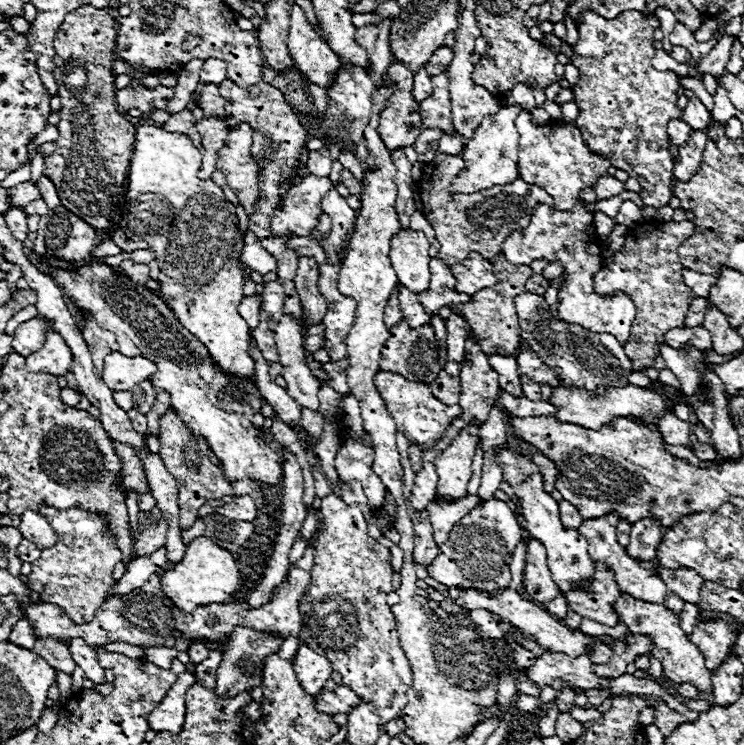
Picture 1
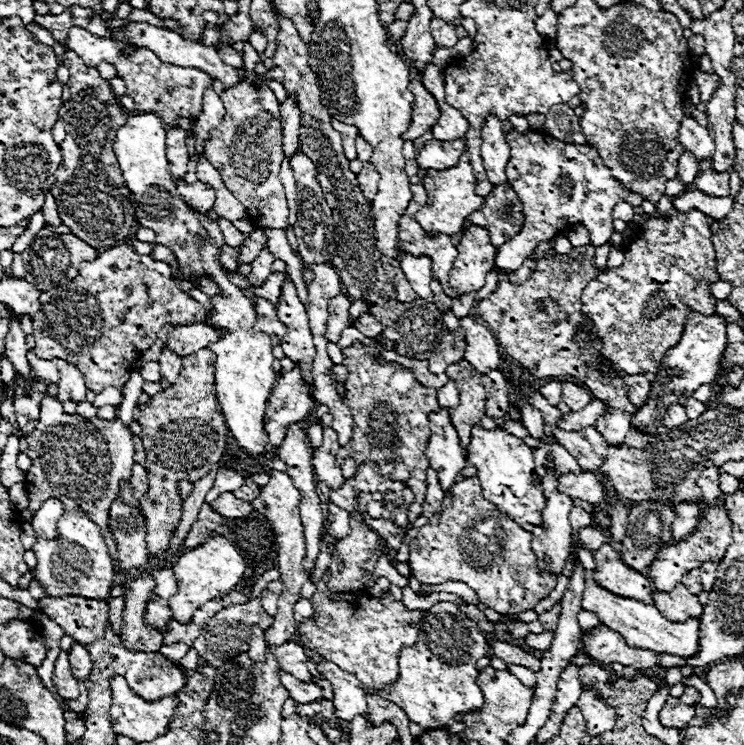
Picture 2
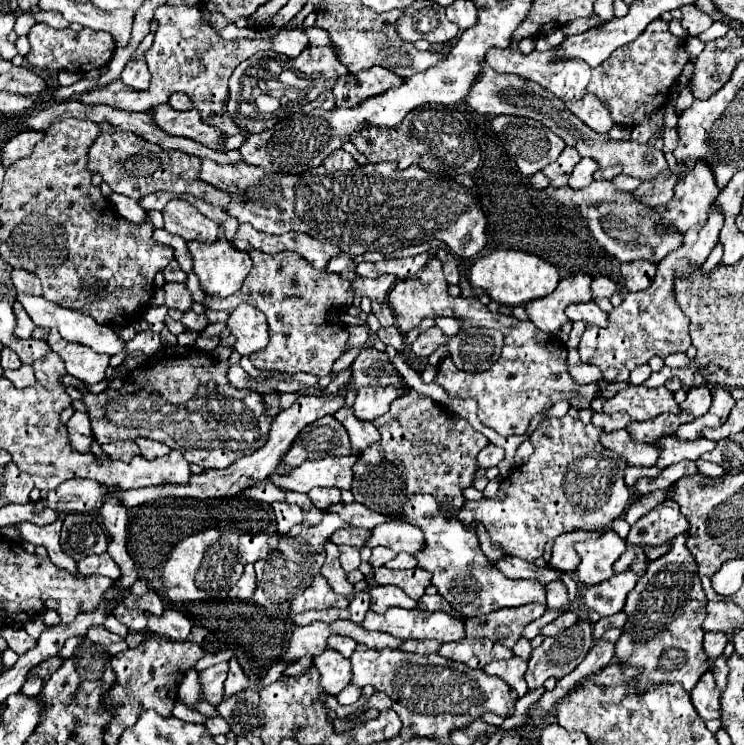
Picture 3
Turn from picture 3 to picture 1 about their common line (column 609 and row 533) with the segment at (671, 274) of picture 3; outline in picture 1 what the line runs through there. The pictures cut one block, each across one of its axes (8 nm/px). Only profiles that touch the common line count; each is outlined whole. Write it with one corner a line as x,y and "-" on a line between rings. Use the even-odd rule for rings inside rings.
330,494
326,498
322,498
322,516
324,516
324,522
326,522
326,530
322,534
318,534
312,542
314,542
314,566
312,566
312,584
310,584
310,590
308,594
300,600
300,612
304,616
304,628
298,636
310,646
314,648
314,652
318,652
320,656
326,656
332,664
334,664
334,670
338,670
342,674
342,684
350,686
358,696
370,700
376,708
376,716
380,718
380,724
386,724
394,718
400,716
400,710
406,706
406,692
412,684
412,670
410,670
410,662
408,658
404,656
402,648
400,648
400,640
398,640
398,632
396,632
396,618
390,610
390,606
386,604
386,596
390,592
394,592
392,588
392,574
394,574
394,568
392,568
392,558
390,558
390,550
382,544
378,544
370,534
368,534
368,524
366,524
366,518
360,510
358,504
342,504
342,500
336,496
336,494

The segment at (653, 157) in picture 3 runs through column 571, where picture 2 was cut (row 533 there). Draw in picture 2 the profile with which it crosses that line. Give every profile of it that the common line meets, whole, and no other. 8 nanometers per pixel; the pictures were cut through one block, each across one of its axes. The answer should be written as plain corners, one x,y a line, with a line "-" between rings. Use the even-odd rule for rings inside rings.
122,502
110,506
110,532
116,538
118,548
118,572
142,568
148,562
146,552
146,520
136,508

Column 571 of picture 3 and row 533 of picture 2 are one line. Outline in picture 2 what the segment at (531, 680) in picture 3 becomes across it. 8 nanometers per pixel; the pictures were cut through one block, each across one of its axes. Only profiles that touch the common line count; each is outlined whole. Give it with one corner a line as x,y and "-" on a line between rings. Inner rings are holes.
644,500
640,504
634,504
630,508
630,516
628,516
628,540
624,542
626,550
620,550
620,560
624,564
628,564
630,568
642,572
644,568
650,566
650,562
654,560
656,552
668,544
672,540
672,522
674,522
674,506
676,504
660,504
654,500

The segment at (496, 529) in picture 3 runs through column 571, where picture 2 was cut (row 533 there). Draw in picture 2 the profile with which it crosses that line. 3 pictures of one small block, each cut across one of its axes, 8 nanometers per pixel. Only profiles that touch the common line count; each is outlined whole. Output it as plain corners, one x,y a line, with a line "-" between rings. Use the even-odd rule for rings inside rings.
464,478
446,494
442,514
430,518
410,540
408,566
422,584
458,580
476,592
482,606
500,614
520,614
532,610
558,582
558,576
538,570
536,554
530,548
532,538
520,524
482,498
478,478

